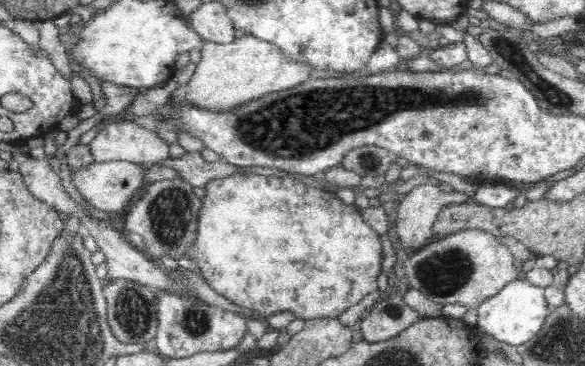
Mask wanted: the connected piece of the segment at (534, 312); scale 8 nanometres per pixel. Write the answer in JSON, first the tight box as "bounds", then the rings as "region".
{"bounds":[475,278,550,347],"region":[[[526,278],[506,284],[475,309],[479,328],[493,335],[498,341],[507,342],[514,347],[531,340],[541,330],[550,313],[544,297],[544,288],[533,286]]]}

